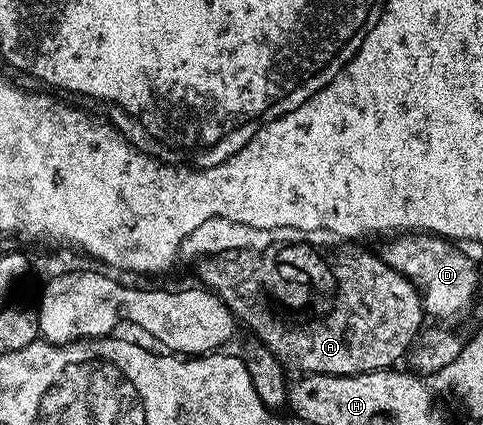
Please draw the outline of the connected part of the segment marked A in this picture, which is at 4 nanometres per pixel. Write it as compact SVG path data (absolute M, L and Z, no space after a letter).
M210 219L193 229L181 248L182 258L191 262L193 270L199 274L198 281L204 288L219 296L221 302L235 316L240 324L248 327L250 334L265 344L279 359L279 362L288 368L296 367L299 373L308 375L360 375L366 371L381 371L391 369L403 354L405 356L412 350L421 328L424 326L425 312L423 310L423 297L419 289L411 284L401 273L397 273L378 254L362 251L359 245L339 245L336 251L327 251L319 255L319 251L311 243L298 243L295 240L296 232L286 227L274 229L256 229L247 227L243 223L234 223L228 219Z

